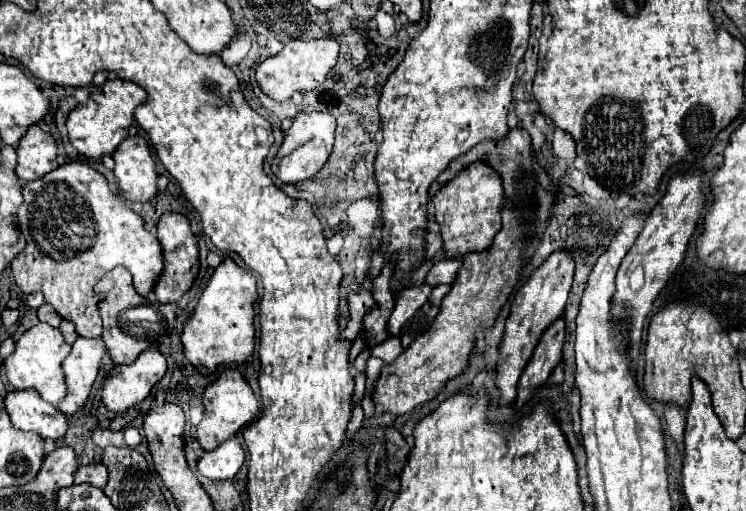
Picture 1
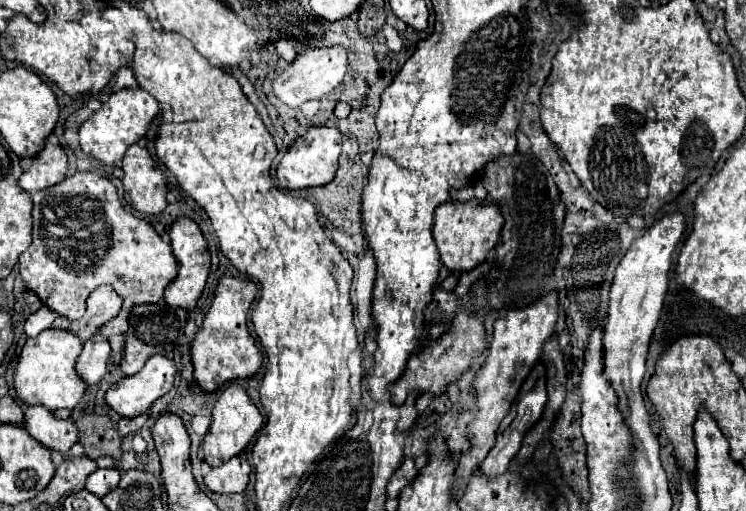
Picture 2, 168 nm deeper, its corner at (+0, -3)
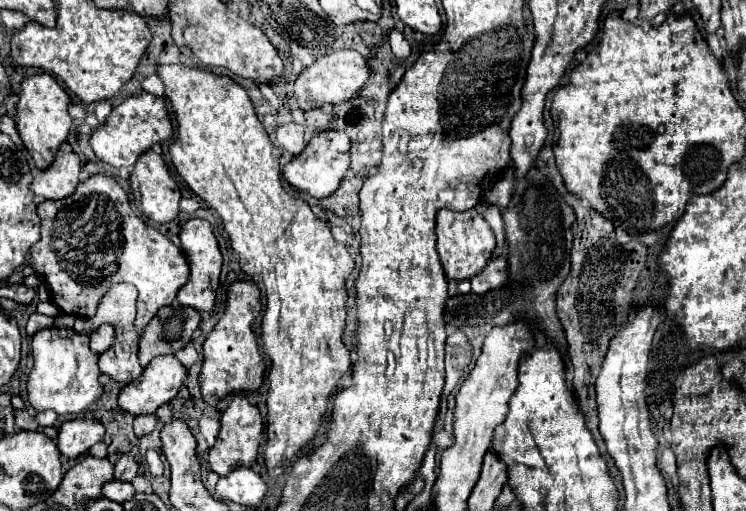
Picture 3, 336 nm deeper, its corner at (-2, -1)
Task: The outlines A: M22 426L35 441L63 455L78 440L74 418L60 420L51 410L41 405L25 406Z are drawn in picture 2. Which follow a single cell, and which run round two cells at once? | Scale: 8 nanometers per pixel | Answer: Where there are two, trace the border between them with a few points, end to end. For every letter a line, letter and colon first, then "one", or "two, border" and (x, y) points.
A: one

